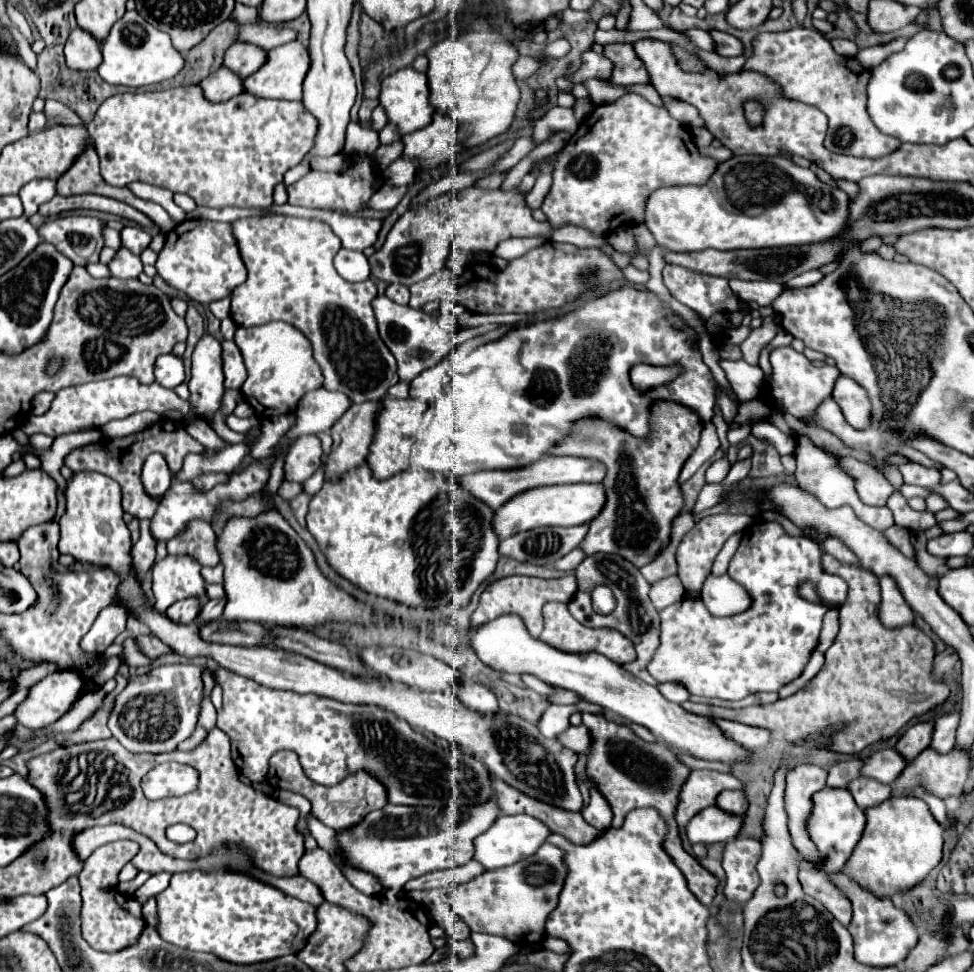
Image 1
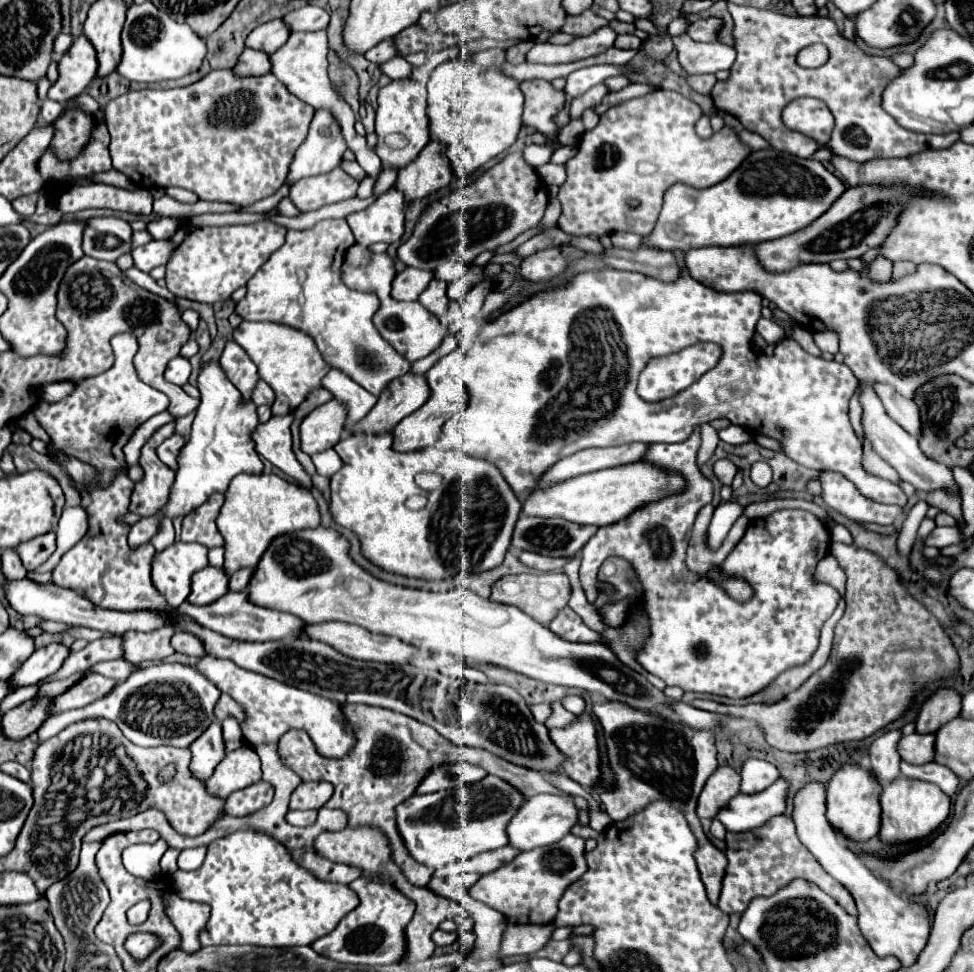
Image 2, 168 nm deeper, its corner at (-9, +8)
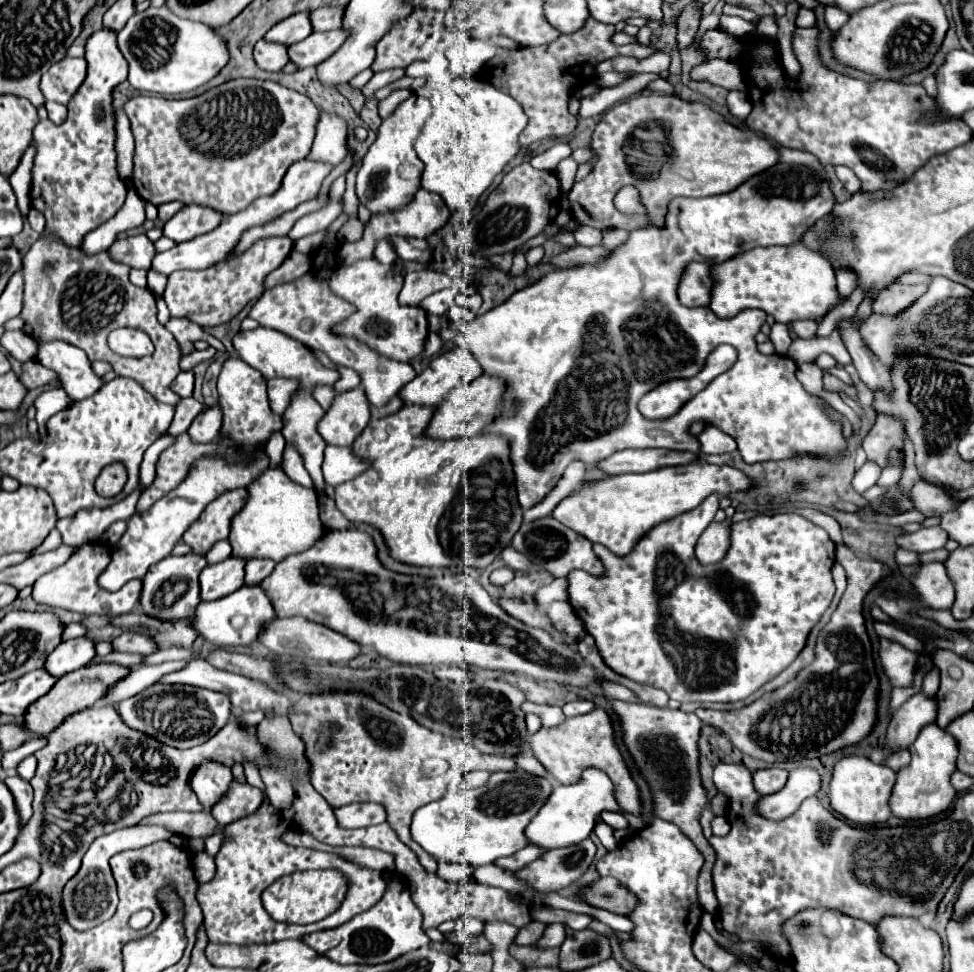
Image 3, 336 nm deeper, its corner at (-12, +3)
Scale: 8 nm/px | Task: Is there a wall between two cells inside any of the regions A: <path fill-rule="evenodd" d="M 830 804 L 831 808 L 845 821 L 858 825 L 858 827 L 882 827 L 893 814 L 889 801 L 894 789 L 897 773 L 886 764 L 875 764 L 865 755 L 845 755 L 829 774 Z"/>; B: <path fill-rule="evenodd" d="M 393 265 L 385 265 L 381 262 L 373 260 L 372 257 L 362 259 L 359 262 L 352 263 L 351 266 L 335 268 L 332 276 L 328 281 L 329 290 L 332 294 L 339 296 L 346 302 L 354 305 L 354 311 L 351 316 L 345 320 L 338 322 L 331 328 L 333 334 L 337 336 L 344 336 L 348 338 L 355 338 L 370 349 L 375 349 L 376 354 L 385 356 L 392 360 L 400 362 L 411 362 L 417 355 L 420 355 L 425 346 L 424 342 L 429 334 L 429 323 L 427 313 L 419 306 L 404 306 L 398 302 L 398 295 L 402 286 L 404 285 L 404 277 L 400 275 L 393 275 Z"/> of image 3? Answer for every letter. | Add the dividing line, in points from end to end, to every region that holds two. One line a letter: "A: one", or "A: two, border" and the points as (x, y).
A: one
B: one

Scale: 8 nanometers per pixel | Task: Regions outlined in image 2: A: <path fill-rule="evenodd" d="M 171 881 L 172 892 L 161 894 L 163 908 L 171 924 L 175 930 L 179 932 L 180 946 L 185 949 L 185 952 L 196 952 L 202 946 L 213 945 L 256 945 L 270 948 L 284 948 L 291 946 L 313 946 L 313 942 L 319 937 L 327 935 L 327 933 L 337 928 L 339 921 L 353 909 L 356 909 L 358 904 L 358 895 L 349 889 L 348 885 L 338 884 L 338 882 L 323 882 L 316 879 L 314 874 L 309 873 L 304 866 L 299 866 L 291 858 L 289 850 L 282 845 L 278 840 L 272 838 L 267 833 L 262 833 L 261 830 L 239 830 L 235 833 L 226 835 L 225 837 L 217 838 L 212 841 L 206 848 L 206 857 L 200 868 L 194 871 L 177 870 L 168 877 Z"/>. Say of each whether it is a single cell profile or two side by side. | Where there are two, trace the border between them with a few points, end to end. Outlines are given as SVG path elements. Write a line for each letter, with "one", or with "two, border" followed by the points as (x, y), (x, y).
A: two, border (172, 892), (188, 900), (204, 902), (208, 906), (209, 918), (197, 936), (202, 945)

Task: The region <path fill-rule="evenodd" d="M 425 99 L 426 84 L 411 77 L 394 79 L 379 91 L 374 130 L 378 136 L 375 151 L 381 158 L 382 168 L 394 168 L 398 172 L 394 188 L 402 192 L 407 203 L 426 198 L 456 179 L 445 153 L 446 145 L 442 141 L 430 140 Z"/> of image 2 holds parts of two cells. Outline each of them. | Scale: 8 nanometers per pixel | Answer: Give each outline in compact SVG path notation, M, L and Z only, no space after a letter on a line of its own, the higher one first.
M411 77L394 79L381 87L376 109L375 132L378 136L375 151L381 158L382 168L404 168L416 160L421 149L430 141L429 116L427 113L426 84Z
M430 140L421 149L416 160L397 171L394 188L402 192L407 203L426 198L455 181L456 177L445 151L446 145L442 141Z

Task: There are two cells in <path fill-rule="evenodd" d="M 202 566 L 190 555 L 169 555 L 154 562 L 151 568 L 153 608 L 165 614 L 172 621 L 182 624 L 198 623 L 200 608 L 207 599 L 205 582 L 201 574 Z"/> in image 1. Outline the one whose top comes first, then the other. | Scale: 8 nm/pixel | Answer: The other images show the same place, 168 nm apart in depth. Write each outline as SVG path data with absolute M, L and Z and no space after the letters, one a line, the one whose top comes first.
M169 555L151 568L153 608L165 614L173 603L187 597L207 599L202 566L190 555Z
M187 597L173 603L165 610L165 616L172 621L182 624L198 623L200 608L204 599L200 597Z

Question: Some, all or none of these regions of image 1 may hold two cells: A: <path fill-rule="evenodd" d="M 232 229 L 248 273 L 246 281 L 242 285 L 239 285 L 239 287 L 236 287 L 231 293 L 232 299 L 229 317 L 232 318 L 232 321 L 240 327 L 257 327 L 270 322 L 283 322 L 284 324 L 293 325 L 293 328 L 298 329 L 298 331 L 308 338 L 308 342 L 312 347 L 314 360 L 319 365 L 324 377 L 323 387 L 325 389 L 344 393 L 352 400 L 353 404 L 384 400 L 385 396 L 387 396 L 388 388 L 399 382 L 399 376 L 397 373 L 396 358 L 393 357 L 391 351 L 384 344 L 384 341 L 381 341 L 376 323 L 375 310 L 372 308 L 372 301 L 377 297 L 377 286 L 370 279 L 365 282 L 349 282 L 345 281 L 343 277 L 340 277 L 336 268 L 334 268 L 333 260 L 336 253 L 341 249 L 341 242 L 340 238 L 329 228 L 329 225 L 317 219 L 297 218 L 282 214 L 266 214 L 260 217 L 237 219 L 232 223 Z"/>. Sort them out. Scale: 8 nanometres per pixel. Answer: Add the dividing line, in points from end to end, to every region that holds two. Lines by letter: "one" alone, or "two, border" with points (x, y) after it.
A: one

